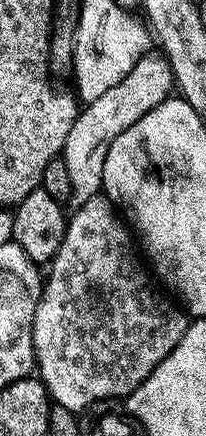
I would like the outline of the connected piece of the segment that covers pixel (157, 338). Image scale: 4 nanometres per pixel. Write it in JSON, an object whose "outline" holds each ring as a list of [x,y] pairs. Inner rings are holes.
{"outline":[[[105,195],[88,198],[88,202],[73,209],[72,215],[74,217],[71,220],[69,217],[61,233],[57,252],[49,261],[50,277],[47,275],[41,285],[42,295],[34,315],[34,359],[37,375],[53,403],[78,414],[81,408],[97,400],[131,396],[145,382],[148,374],[152,374],[152,370],[172,354],[180,338],[184,338],[188,316],[181,307],[173,308],[154,289],[155,281],[147,265],[140,256],[138,261],[134,253],[131,229]]]}

